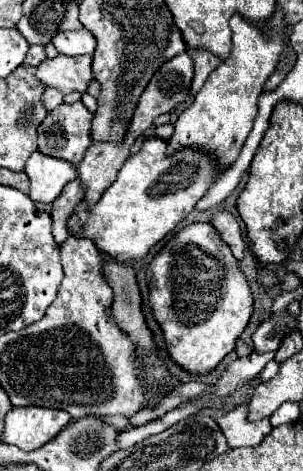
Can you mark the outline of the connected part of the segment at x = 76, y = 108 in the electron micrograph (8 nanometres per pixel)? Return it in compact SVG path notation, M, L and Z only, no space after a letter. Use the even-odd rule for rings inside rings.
M82 101L74 105L62 103L38 127L38 151L78 167L90 147L92 117Z

